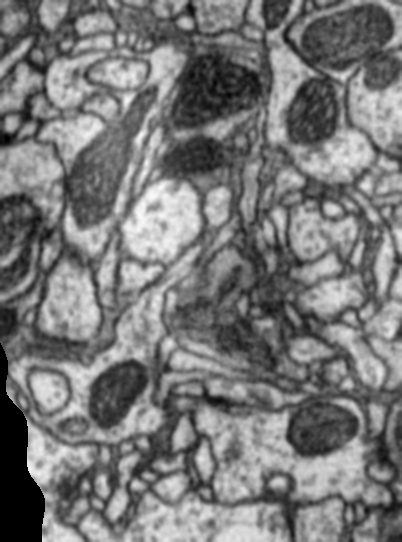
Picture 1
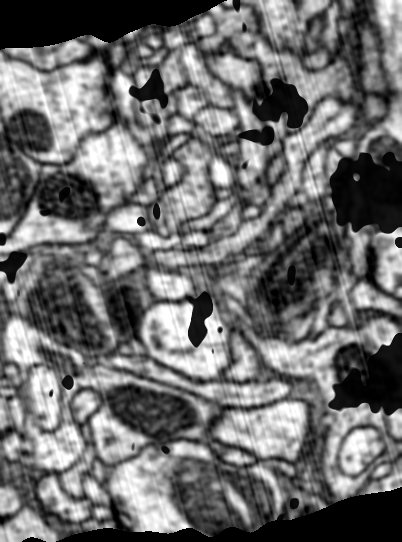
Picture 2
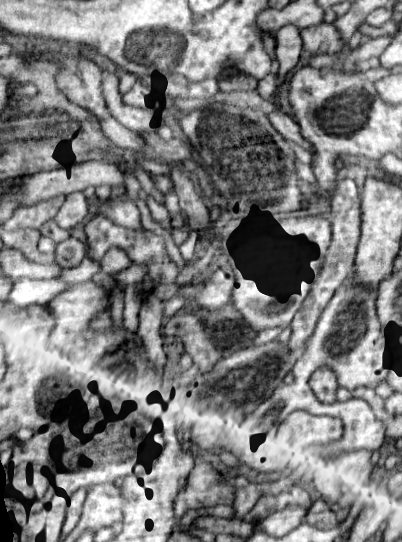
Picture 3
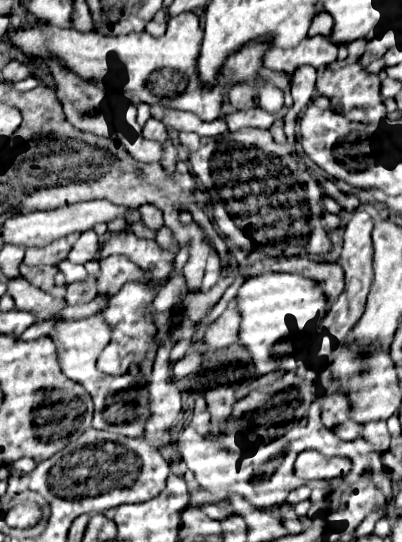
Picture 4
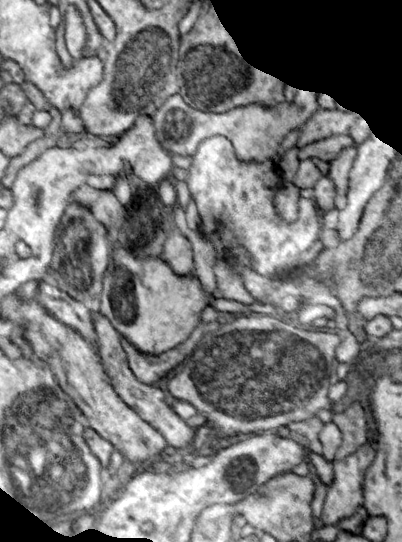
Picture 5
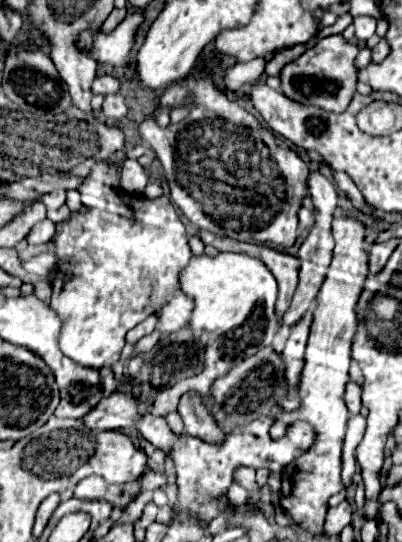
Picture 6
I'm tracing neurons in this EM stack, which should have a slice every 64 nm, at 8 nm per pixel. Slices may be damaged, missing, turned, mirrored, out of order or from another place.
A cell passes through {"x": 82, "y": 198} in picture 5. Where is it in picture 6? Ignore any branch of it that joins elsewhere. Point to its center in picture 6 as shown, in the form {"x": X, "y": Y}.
{"x": 199, "y": 422}

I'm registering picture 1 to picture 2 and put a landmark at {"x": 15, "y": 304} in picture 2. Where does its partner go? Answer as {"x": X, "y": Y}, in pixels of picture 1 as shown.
{"x": 214, "y": 48}

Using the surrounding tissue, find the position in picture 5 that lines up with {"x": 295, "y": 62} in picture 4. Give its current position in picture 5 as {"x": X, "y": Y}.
{"x": 344, "y": 479}

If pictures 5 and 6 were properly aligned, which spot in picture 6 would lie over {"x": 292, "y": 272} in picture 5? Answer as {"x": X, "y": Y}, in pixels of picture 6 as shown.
{"x": 127, "y": 211}

